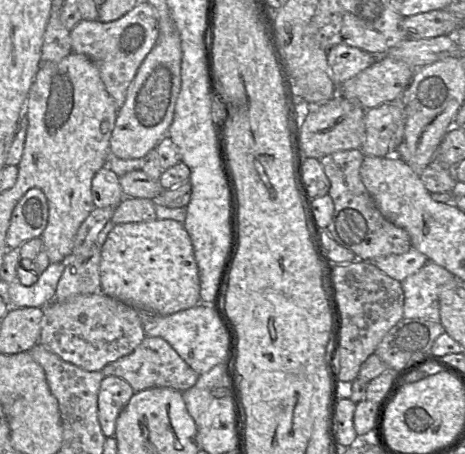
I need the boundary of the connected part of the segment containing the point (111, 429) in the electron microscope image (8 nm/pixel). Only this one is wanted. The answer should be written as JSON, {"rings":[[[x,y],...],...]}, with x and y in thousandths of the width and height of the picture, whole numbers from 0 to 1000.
{"rings":[[[228,828],[211,863],[211,927],[228,965],[245,963],[249,925],[288,868],[284,852],[252,828]]]}

